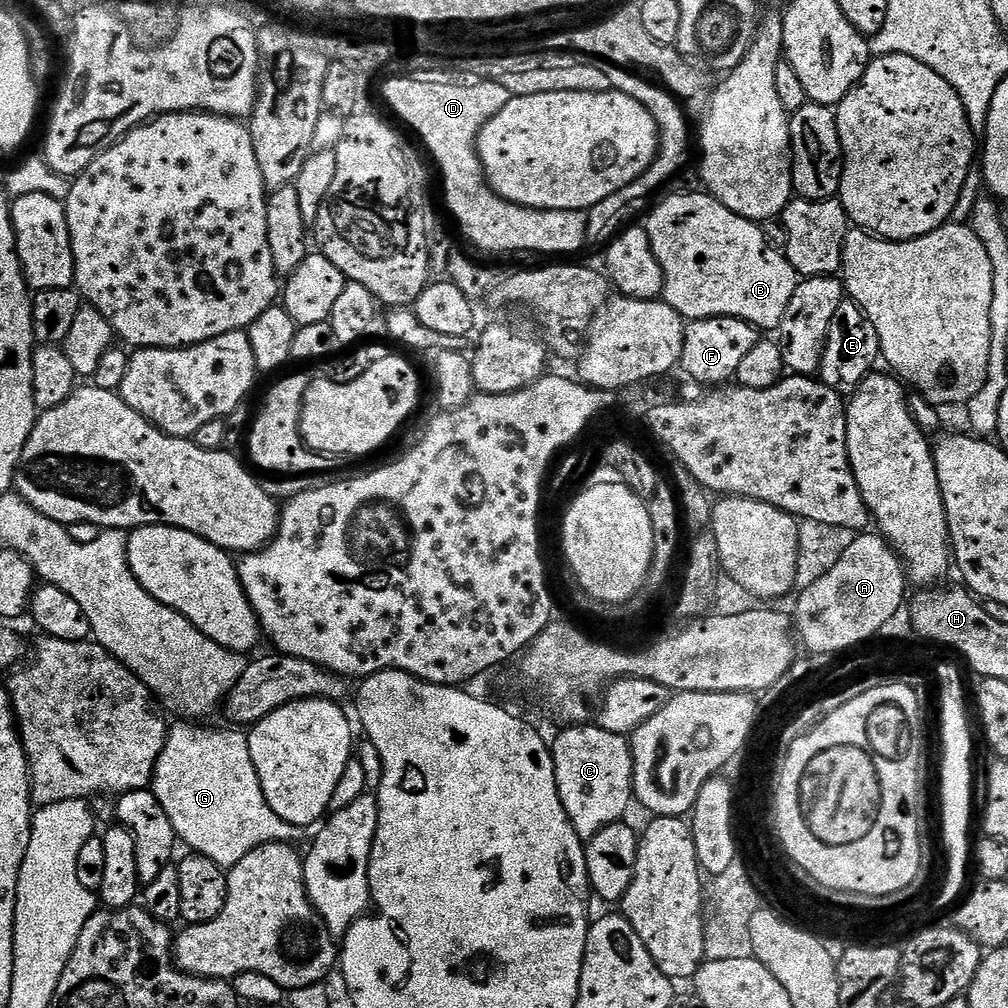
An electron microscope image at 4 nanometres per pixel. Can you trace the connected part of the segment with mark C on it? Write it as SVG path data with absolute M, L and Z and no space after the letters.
M595 723L564 726L551 741L554 778L562 806L580 839L587 842L606 826L621 821L633 801L633 756L625 736L610 734Z

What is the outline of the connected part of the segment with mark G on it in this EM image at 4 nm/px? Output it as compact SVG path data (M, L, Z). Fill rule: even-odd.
M192 722L177 724L180 724L177 728L175 725L168 729L168 740L156 763L150 790L156 795L158 802L162 802L162 810L166 810L166 818L170 818L170 826L174 826L177 841L183 847L185 844L195 855L210 858L210 862L214 862L219 868L230 870L235 864L242 862L242 858L246 858L250 850L258 850L258 846L292 844L302 836L301 829L278 818L278 814L270 810L266 794L262 794L258 770L254 770L254 758L250 758L247 735L243 731L196 728L200 726Z

